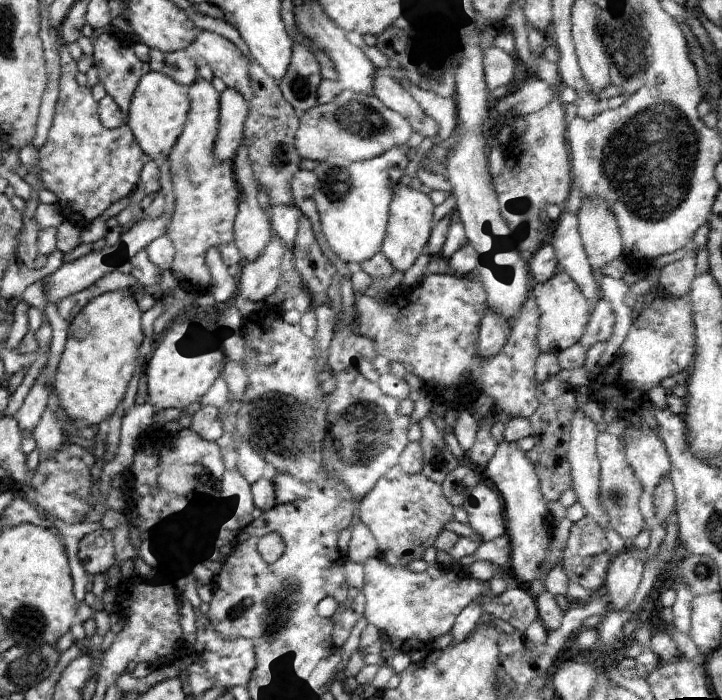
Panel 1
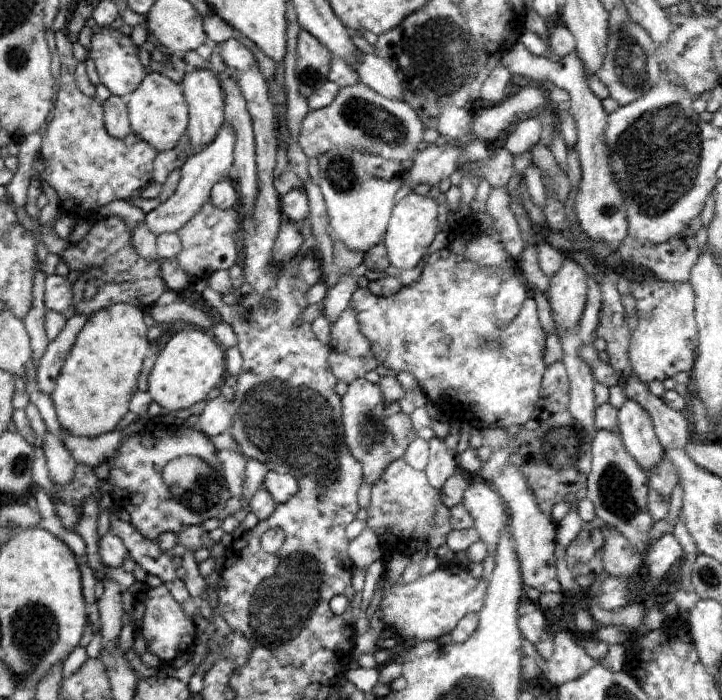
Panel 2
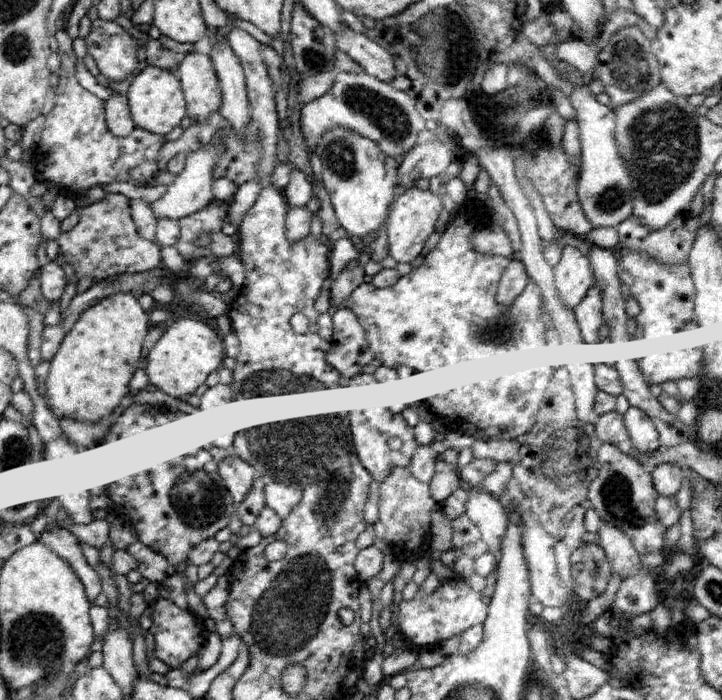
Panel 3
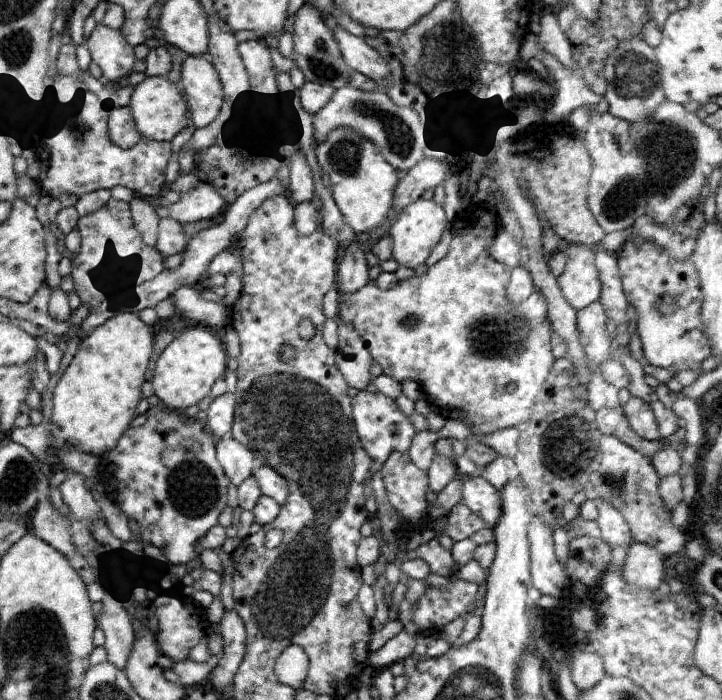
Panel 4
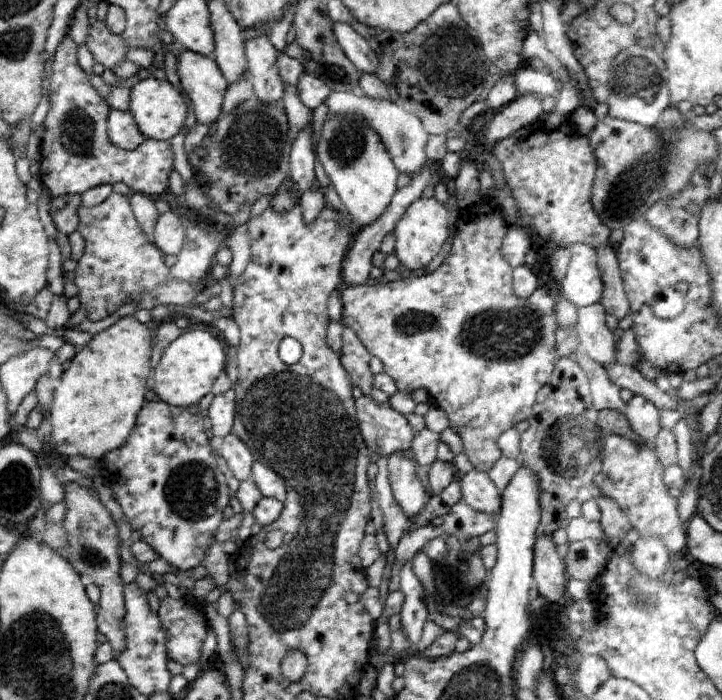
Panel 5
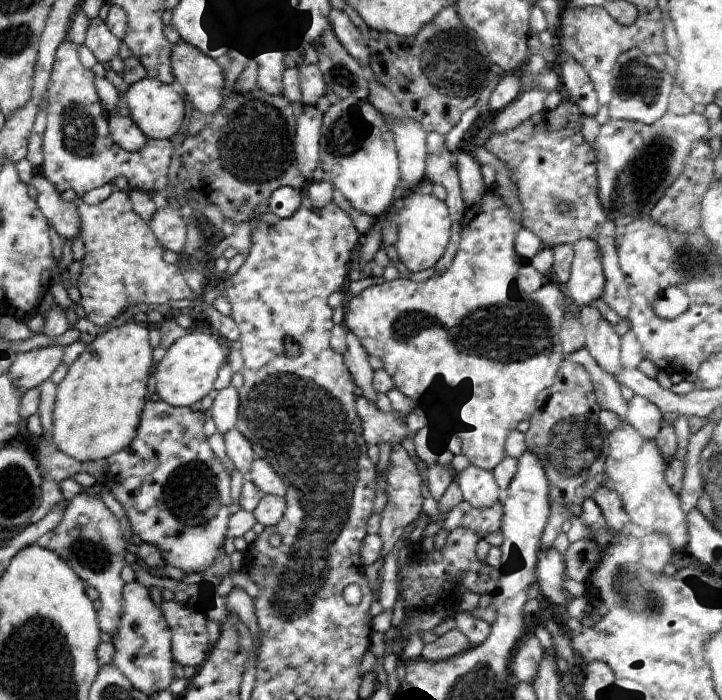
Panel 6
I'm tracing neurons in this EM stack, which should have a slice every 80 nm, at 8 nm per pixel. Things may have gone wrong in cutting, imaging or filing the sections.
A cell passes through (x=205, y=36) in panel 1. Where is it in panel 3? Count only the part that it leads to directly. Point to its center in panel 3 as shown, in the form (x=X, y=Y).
(x=293, y=428)

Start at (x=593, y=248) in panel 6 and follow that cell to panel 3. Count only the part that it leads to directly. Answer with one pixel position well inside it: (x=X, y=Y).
(x=574, y=279)

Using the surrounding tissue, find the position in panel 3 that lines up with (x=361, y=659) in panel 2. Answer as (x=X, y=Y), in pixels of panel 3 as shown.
(x=364, y=670)

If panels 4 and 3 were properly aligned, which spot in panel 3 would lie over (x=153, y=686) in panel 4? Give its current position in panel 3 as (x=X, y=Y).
(x=155, y=694)

